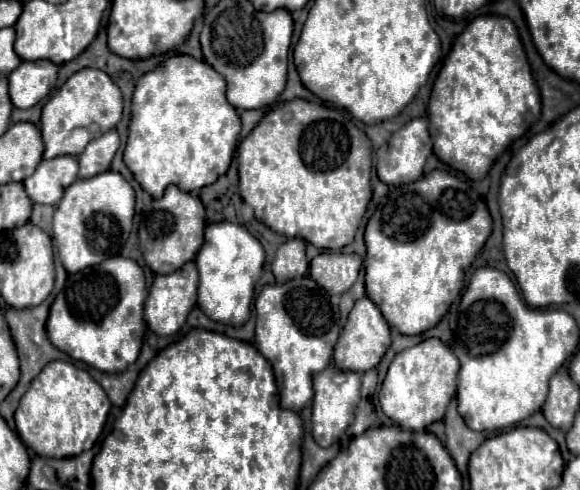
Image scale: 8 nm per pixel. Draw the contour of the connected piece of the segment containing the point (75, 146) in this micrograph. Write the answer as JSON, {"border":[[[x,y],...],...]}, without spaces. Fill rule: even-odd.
{"border":[[[100,69],[76,71],[44,105],[42,109],[42,137],[44,137],[44,159],[58,155],[80,155],[88,141],[100,137],[108,129],[114,129],[122,117],[122,91],[118,85]]]}

